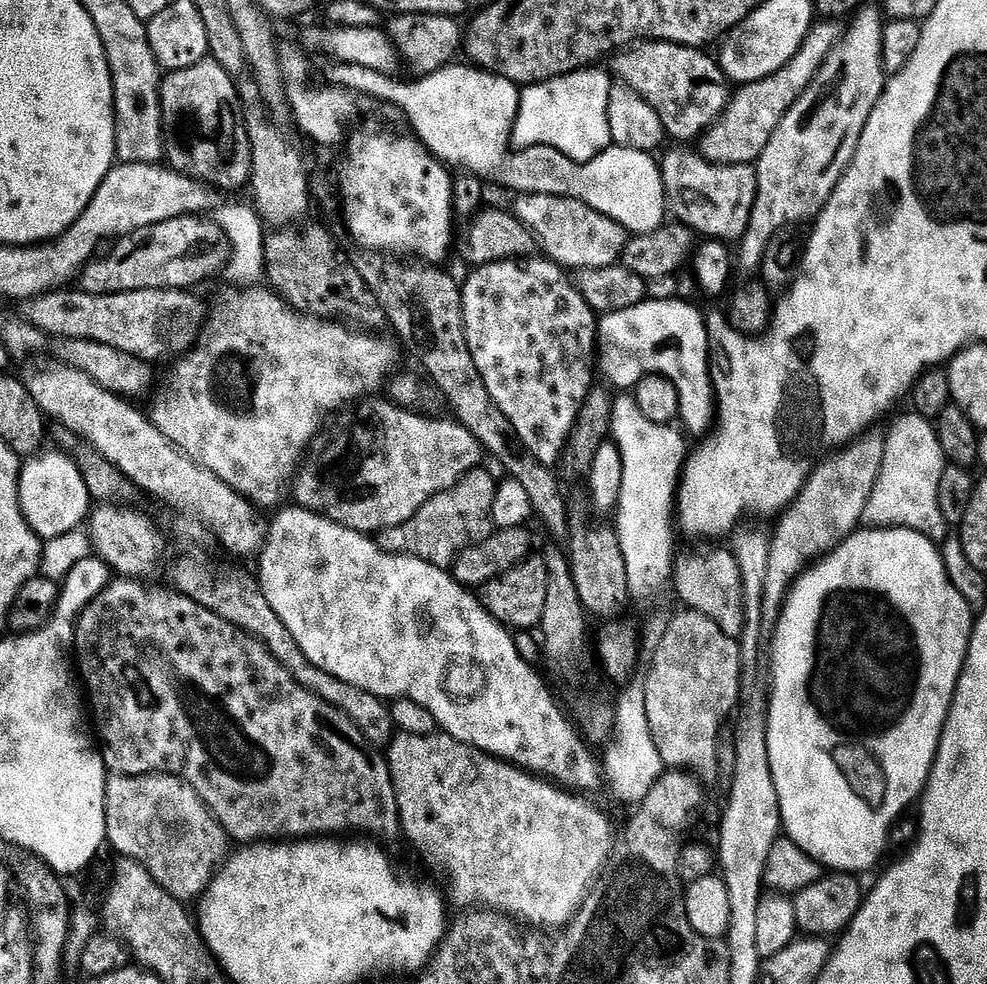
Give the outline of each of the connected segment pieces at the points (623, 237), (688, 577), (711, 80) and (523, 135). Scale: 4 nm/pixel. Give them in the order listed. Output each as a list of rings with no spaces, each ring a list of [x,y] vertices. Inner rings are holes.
[[[524,196],[518,215],[551,263],[565,270],[612,270],[621,263],[630,236],[624,227],[574,198]]]
[[[708,552],[705,556],[688,556],[674,564],[674,585],[685,609],[701,612],[714,621],[727,636],[744,635],[744,583],[740,562],[728,552]]]
[[[665,40],[641,42],[627,50],[621,50],[611,57],[610,72],[623,87],[638,93],[653,108],[662,122],[665,133],[676,140],[692,140],[704,135],[719,120],[728,107],[730,84],[719,63],[699,48],[684,48],[680,44],[668,44]]]
[[[595,67],[571,72],[545,84],[529,84],[520,93],[520,112],[513,126],[512,141],[517,149],[552,148],[577,162],[587,162],[612,144],[608,103],[614,84],[609,73]]]

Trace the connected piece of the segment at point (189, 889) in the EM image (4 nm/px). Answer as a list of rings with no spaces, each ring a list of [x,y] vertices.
[[[113,776],[106,786],[107,843],[123,859],[140,864],[174,899],[199,901],[229,855],[230,838],[200,801],[200,796],[177,776]]]

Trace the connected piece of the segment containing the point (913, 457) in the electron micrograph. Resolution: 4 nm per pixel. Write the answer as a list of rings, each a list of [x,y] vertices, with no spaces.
[[[915,414],[898,417],[888,432],[884,457],[879,457],[878,463],[878,482],[870,494],[870,502],[866,502],[863,527],[868,530],[920,532],[927,540],[940,542],[948,532],[944,512],[940,509],[940,487],[944,484],[946,461],[939,431],[933,423]]]

